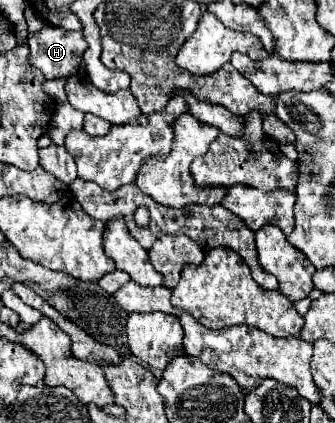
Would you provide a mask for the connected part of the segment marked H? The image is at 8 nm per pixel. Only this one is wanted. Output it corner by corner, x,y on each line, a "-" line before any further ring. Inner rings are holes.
45,24
39,32
27,36
29,62
45,72
45,78
67,78
77,72
77,62
87,50
81,32
67,32

